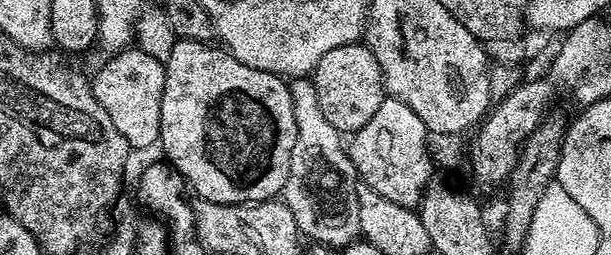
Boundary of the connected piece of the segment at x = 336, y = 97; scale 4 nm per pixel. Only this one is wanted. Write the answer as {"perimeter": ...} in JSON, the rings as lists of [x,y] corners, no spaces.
{"perimeter":[[[361,41],[339,45],[339,49],[323,53],[311,72],[311,78],[319,97],[319,109],[323,109],[323,117],[327,117],[327,121],[331,121],[331,125],[335,125],[335,129],[342,133],[363,129],[363,125],[375,117],[375,109],[379,109],[387,97],[379,61],[375,61],[371,49]]]}

